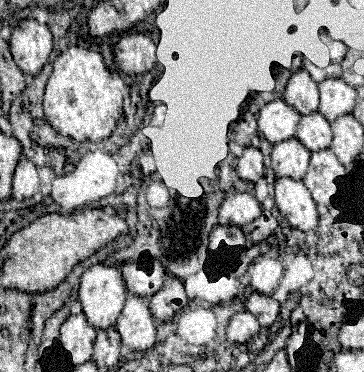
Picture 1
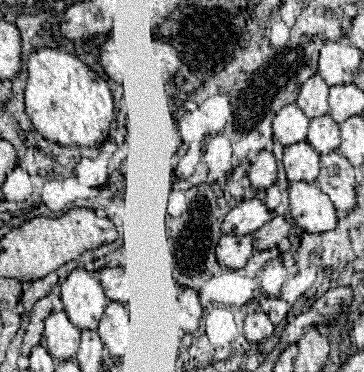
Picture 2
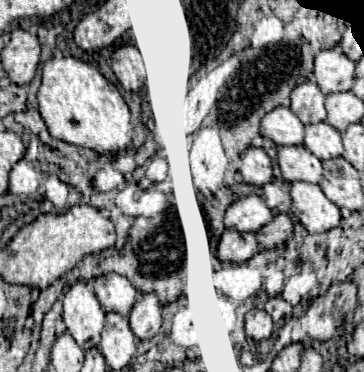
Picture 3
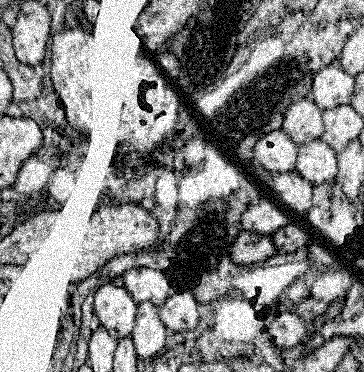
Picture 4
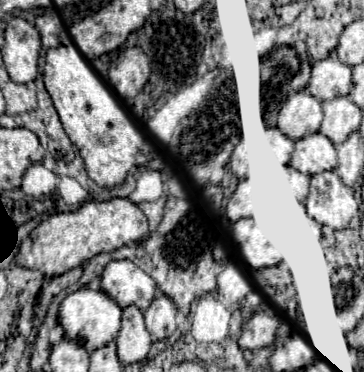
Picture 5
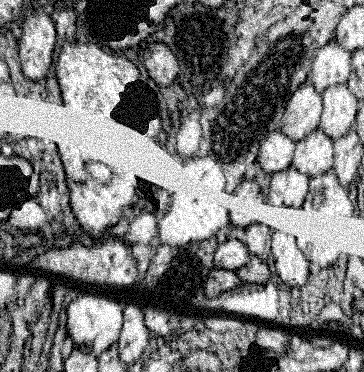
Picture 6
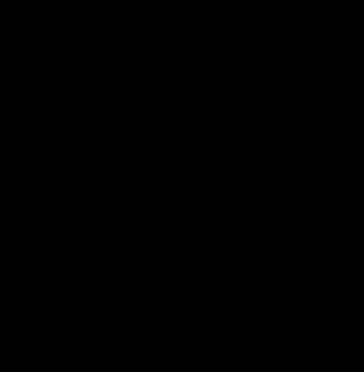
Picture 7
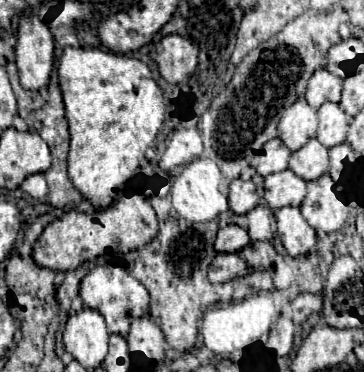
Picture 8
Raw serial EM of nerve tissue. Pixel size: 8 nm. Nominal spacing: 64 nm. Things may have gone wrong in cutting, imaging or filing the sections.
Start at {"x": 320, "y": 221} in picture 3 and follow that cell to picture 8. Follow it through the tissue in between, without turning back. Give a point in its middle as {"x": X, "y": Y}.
{"x": 297, "y": 237}

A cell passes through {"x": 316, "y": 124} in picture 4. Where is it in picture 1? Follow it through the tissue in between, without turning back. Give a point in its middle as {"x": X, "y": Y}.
{"x": 302, "y": 92}

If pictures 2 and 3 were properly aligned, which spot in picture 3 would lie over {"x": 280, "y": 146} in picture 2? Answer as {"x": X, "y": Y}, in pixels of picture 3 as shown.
{"x": 271, "y": 142}

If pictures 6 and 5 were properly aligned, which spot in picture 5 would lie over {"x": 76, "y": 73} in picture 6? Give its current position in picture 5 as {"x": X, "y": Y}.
{"x": 68, "y": 76}

